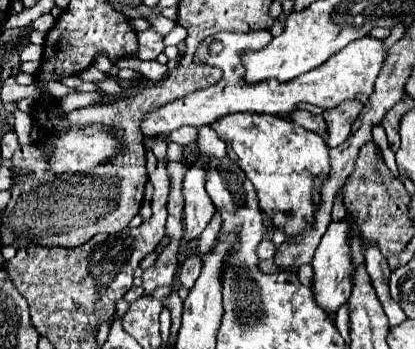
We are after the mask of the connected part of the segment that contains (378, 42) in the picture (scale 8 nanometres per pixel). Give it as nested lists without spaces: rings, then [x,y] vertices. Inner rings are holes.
[[[221,31],[221,33],[215,33],[213,37],[207,37],[195,53],[195,63],[219,67],[223,71],[221,81],[213,87],[201,89],[197,93],[191,93],[183,99],[177,99],[169,105],[163,105],[163,107],[151,111],[145,117],[145,121],[141,123],[143,135],[151,137],[151,135],[159,135],[159,133],[171,133],[173,129],[179,129],[183,125],[201,127],[201,125],[213,123],[229,113],[235,113],[235,111],[289,115],[297,109],[299,103],[309,103],[309,105],[317,105],[321,109],[329,109],[333,105],[339,105],[341,101],[353,99],[359,93],[363,93],[363,95],[373,93],[373,83],[389,55],[389,49],[385,49],[385,39],[375,39],[369,35],[369,37],[357,39],[357,41],[353,41],[353,45],[347,45],[345,49],[341,49],[341,53],[337,53],[337,57],[331,57],[329,61],[325,61],[325,65],[321,65],[321,69],[309,71],[301,77],[295,77],[293,81],[279,83],[277,79],[269,79],[269,81],[261,81],[255,85],[243,83],[243,65],[241,65],[239,53],[245,49],[253,49],[253,51],[261,49],[261,45],[267,45],[269,39],[273,39],[269,31],[253,31],[253,33]],[[213,39],[219,39],[223,43],[223,51],[219,55],[209,55],[209,43]]]

